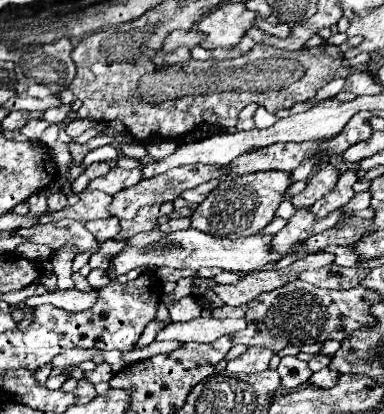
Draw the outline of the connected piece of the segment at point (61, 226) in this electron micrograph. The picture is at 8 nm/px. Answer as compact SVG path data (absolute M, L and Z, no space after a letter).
M70 219L54 221L54 223L46 223L46 225L36 225L36 227L28 227L28 229L20 229L16 233L24 235L24 237L30 237L30 241L46 243L52 249L60 249L66 243L76 245L80 251L90 251L90 249L98 247L98 241L88 233L84 223L70 221Z

